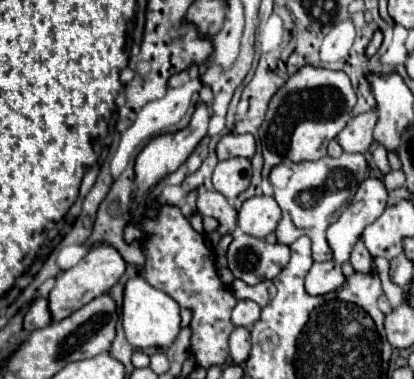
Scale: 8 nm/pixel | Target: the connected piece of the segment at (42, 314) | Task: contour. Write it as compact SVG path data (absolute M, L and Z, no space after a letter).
M37 298L33 302L33 306L29 308L29 312L25 314L25 330L27 332L33 332L37 328L45 328L47 324L51 324L53 318L51 318L51 312L49 312L49 302L47 298Z

